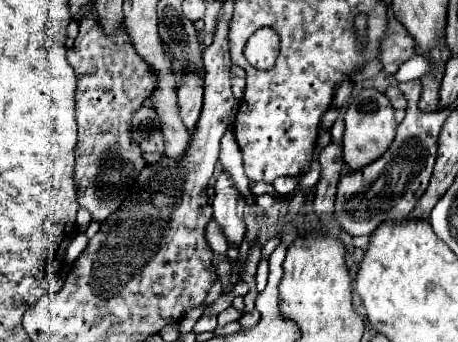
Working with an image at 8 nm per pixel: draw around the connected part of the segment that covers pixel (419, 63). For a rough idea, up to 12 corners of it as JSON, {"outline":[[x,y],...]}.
{"outline":[[415,55],[397,71],[395,79],[421,79],[435,65],[427,57]]}

